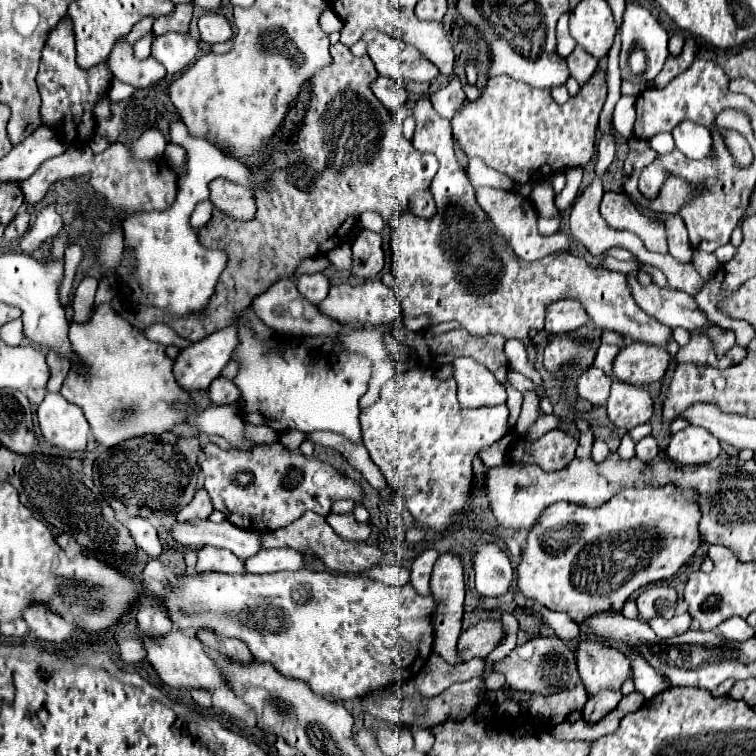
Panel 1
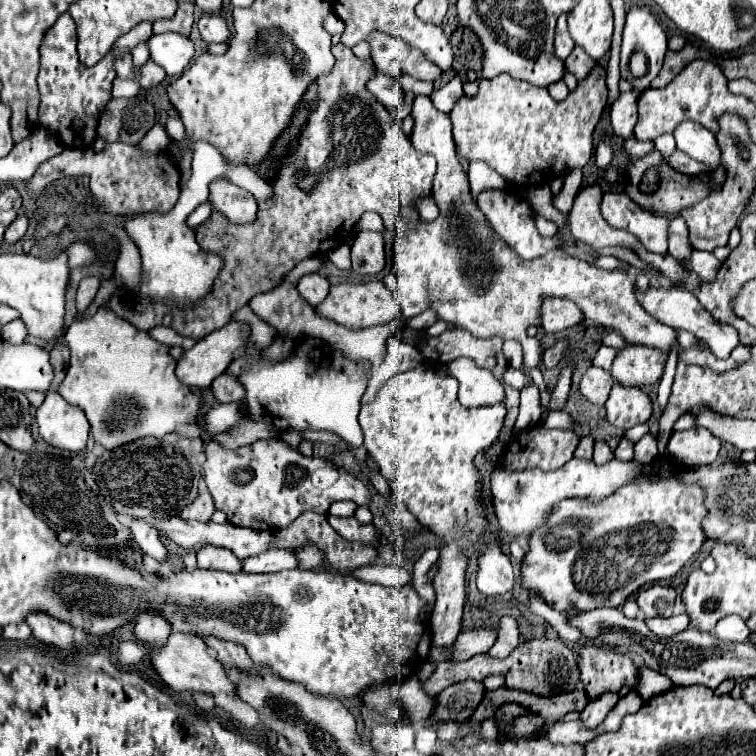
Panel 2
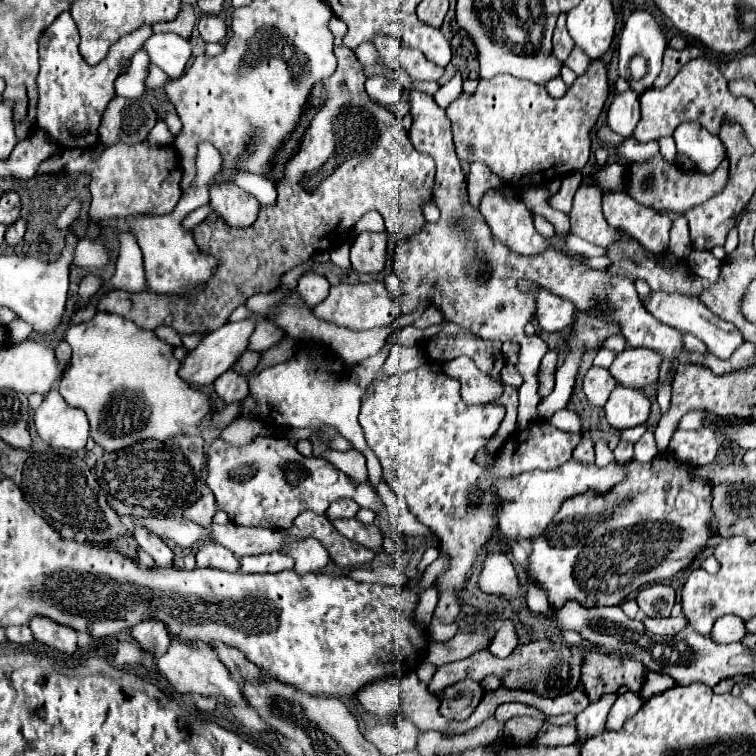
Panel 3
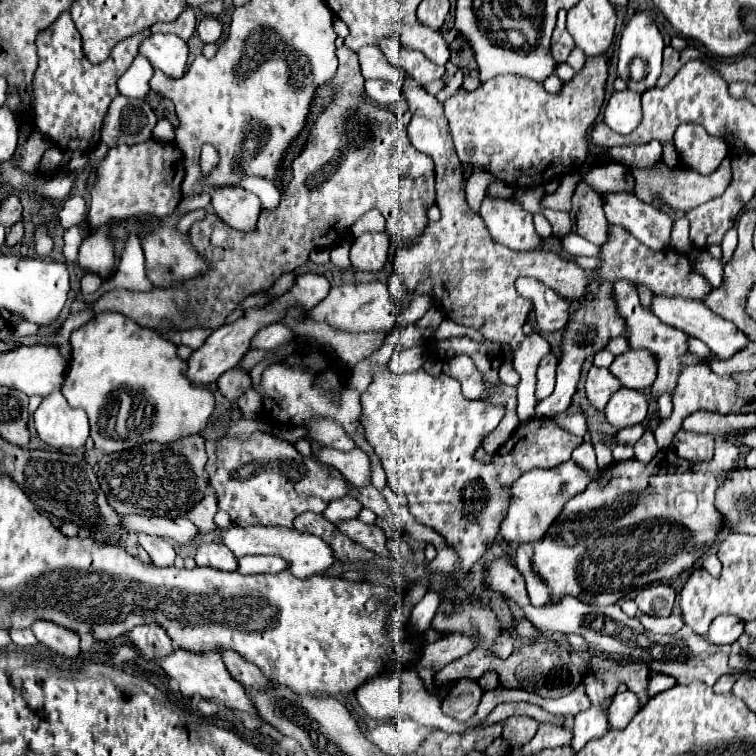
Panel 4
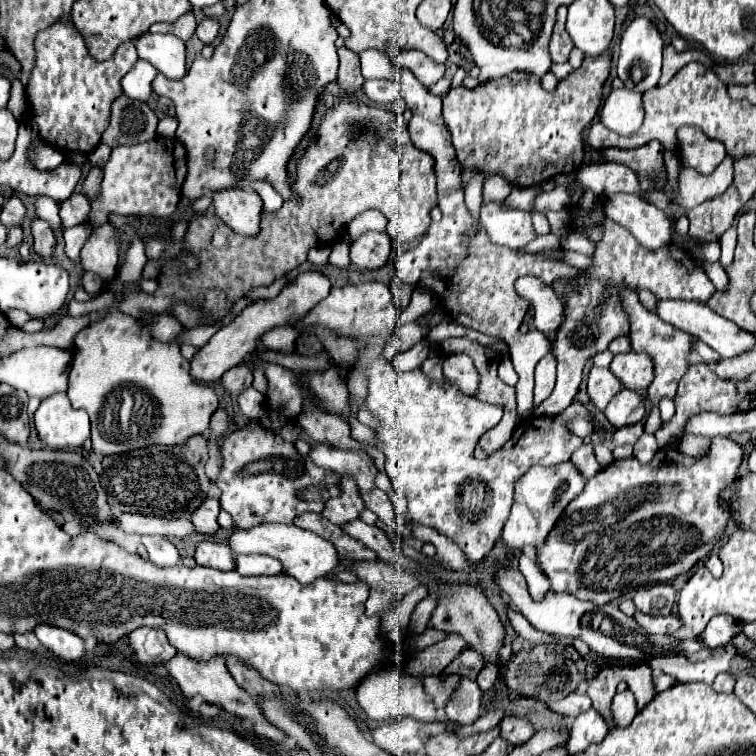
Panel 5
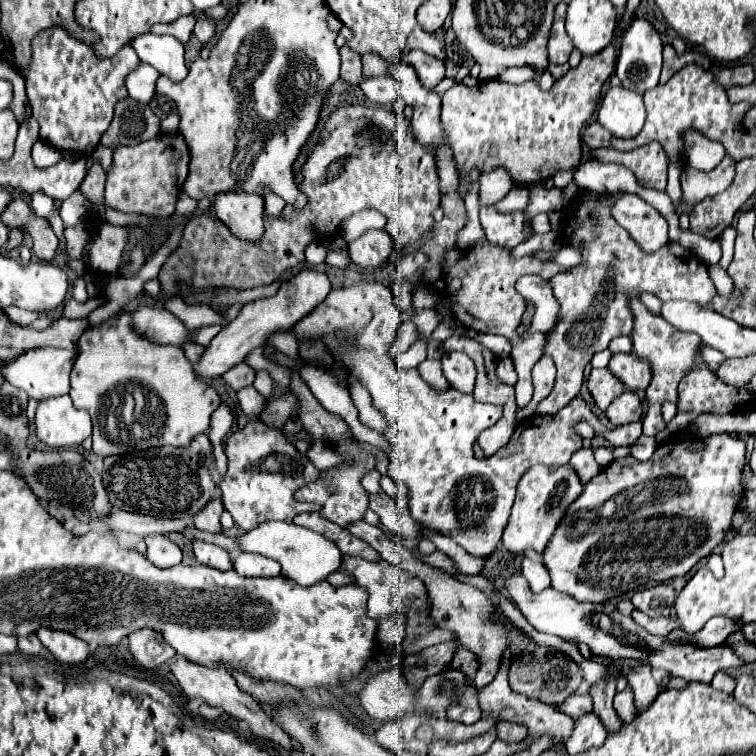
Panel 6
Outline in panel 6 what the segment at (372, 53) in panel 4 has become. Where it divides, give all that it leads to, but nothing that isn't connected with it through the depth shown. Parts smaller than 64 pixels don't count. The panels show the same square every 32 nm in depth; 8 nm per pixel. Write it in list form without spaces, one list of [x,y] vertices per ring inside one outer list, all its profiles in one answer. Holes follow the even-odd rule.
[[[366,52],[366,54],[362,54],[362,72],[364,72],[366,78],[390,76],[388,68],[390,68],[390,62],[386,62],[380,54],[376,54],[376,52]]]

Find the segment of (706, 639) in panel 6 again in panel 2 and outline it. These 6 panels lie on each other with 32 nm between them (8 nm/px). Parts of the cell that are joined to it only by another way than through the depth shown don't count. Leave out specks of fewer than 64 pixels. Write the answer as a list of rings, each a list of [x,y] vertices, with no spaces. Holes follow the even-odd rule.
[[[728,616],[716,624],[714,634],[722,642],[746,642],[752,632],[746,628],[746,622],[740,616]]]

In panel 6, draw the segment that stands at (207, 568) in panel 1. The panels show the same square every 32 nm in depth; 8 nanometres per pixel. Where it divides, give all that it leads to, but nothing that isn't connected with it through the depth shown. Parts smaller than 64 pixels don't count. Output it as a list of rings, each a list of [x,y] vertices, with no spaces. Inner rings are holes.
[[[196,540],[194,542],[194,556],[198,560],[198,564],[210,566],[210,568],[218,568],[218,570],[230,570],[232,568],[232,558],[228,554],[226,548]]]

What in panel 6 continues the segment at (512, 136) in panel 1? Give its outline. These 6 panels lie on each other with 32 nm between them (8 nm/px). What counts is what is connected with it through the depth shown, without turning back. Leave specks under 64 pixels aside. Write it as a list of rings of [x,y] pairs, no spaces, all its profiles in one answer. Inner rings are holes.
[[[610,44],[600,54],[584,56],[578,68],[572,68],[564,78],[556,80],[552,90],[540,90],[536,80],[524,82],[524,84],[508,84],[498,78],[480,82],[474,88],[468,88],[464,84],[452,86],[442,96],[442,126],[446,130],[448,144],[454,150],[454,160],[460,170],[460,178],[466,176],[470,170],[490,172],[494,168],[508,170],[508,174],[514,178],[516,184],[540,184],[548,178],[552,178],[558,170],[572,170],[582,160],[582,130],[588,126],[588,120],[592,118],[596,104],[602,94],[602,84],[610,78],[614,70],[616,60],[616,48]]]

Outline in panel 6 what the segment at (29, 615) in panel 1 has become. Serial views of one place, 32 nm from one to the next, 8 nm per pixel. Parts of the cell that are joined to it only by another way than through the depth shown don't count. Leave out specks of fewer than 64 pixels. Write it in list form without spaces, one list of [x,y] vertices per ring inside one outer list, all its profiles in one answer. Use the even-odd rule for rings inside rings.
[[[40,628],[36,632],[36,636],[62,662],[76,664],[76,662],[82,662],[88,656],[88,646],[84,644],[84,640],[72,636],[70,632]]]

